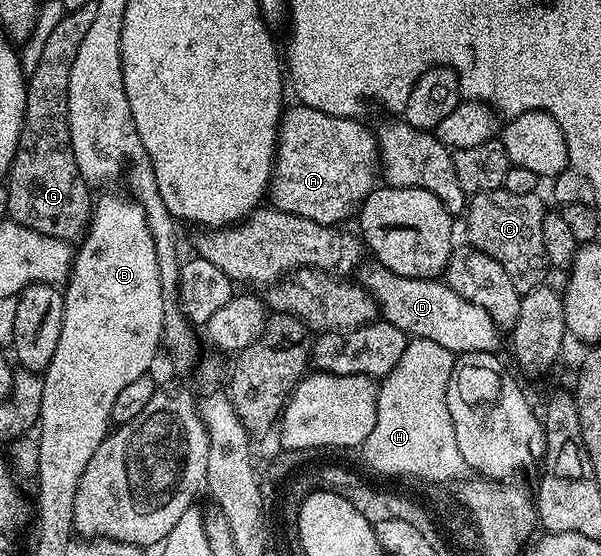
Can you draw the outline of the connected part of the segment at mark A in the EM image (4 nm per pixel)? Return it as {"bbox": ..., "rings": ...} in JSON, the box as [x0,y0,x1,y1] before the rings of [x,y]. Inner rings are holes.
{"bbox":[268,106,380,225],"rings":[[[287,106],[278,124],[278,146],[274,153],[272,182],[268,188],[268,199],[279,211],[299,215],[308,221],[323,225],[338,225],[341,219],[355,214],[362,200],[374,190],[374,171],[380,167],[380,145],[375,132],[369,131],[357,118],[344,115],[329,115],[320,109]]]}

